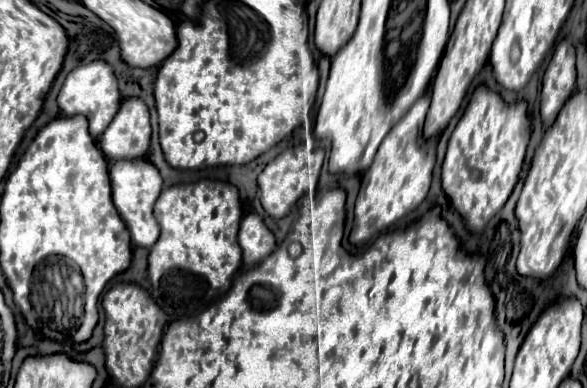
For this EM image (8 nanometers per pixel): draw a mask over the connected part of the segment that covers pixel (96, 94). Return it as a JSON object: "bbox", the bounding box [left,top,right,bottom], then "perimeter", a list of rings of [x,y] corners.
{"bbox":[57,60,121,140],"perimeter":[[[103,60],[79,64],[75,70],[71,70],[67,74],[65,84],[57,96],[57,104],[65,116],[83,114],[89,120],[89,134],[97,140],[103,134],[103,130],[107,128],[107,124],[113,120],[113,116],[121,104],[121,94],[117,88],[117,78],[113,74],[113,68]]]}

